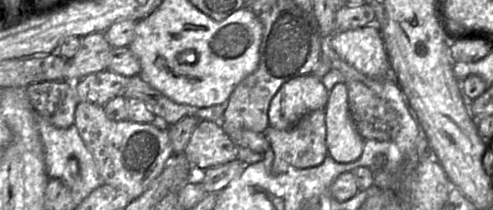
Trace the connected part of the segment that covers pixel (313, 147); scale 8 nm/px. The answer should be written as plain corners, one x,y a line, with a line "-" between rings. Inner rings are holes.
325,108
303,116
295,125
279,130
268,126
266,135
274,151
273,172
285,172
289,167
306,169
319,166
327,156

